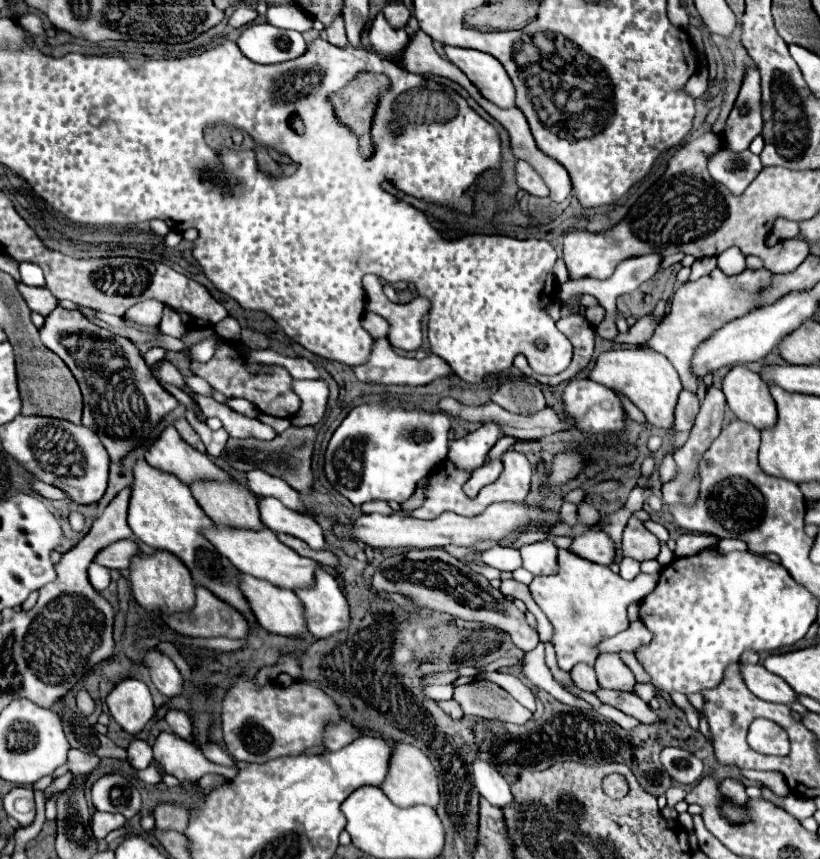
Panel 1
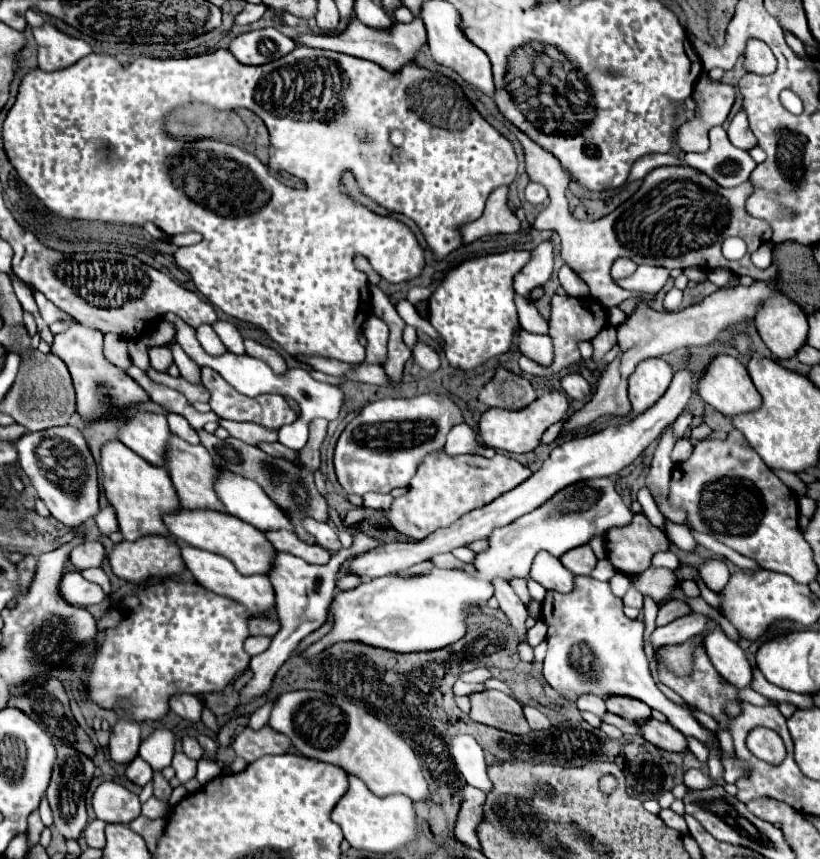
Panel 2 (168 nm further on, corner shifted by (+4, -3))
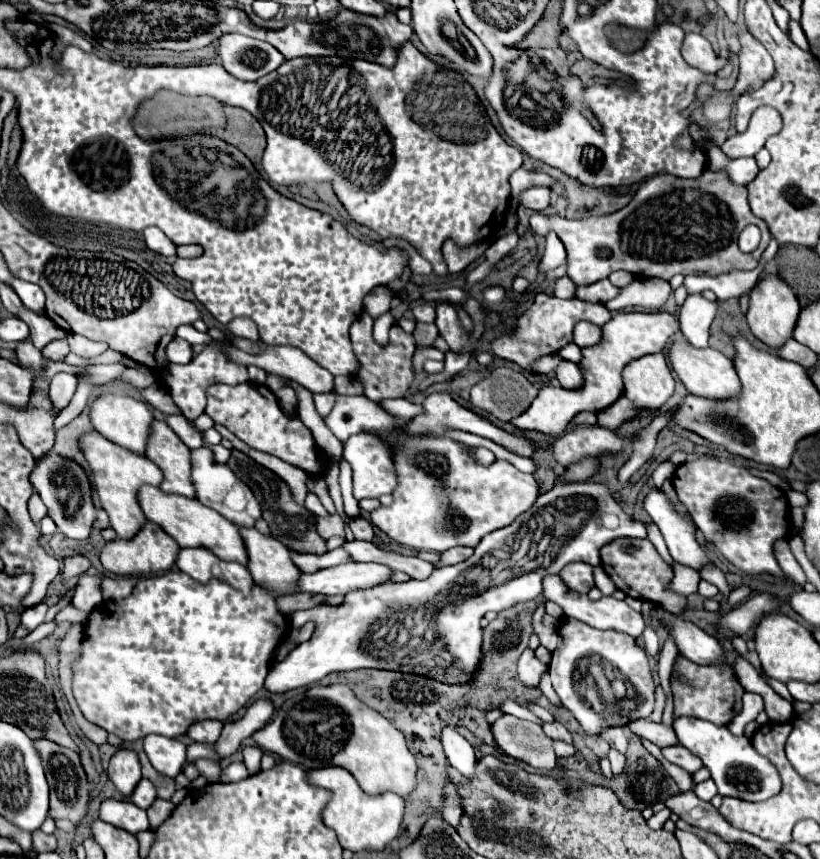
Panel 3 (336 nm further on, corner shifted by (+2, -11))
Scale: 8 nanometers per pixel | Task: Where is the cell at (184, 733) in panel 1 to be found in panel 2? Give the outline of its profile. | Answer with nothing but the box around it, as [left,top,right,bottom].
[182,737,204,759]

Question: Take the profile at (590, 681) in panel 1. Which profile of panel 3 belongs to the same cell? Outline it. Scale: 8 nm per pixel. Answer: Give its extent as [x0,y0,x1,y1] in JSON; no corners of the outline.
[602,727,628,753]

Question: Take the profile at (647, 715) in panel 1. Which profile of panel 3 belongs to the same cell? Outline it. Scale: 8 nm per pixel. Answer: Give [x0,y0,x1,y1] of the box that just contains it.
[662,745,702,773]

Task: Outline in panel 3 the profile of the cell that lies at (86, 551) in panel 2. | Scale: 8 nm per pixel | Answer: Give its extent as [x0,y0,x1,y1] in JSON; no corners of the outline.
[62,555,90,581]

